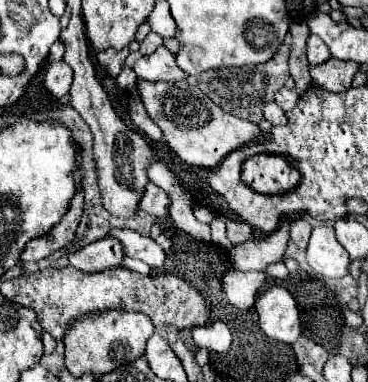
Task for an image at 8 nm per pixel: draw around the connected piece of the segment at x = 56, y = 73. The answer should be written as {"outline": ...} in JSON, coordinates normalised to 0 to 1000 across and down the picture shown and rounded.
{"outline":[[[141,160],[125,202],[120,202],[120,228],[136,249],[147,254],[174,254],[185,249],[185,233],[196,223],[196,181],[179,175],[179,160]]]}

